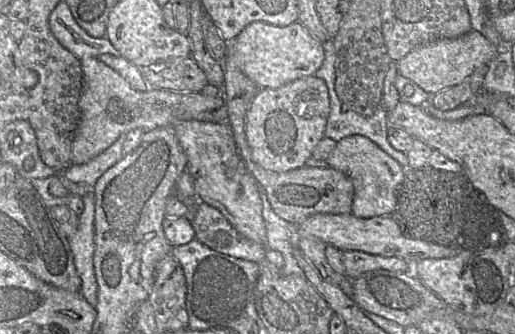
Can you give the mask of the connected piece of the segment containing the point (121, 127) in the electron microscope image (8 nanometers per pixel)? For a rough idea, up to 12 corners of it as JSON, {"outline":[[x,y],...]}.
{"outline":[[98,58],[80,61],[74,165],[122,134],[188,120],[228,124],[201,92],[138,91]]}

